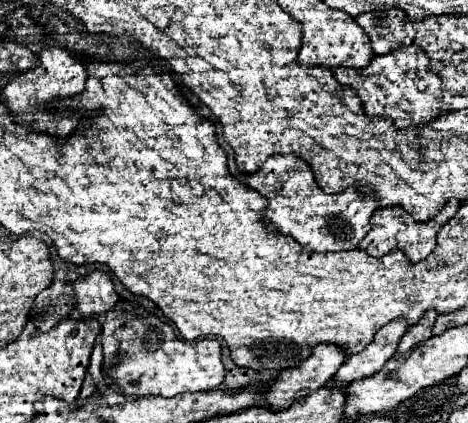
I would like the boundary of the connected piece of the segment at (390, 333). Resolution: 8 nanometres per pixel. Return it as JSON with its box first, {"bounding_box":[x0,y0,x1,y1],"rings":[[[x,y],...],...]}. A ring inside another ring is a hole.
{"bounding_box":[334,319,408,385],"rings":[[[396,319],[392,323],[388,323],[384,329],[380,329],[374,335],[374,341],[360,353],[350,355],[344,365],[338,369],[338,373],[334,375],[334,379],[342,385],[348,385],[356,379],[364,379],[364,377],[372,377],[374,373],[378,373],[384,363],[396,355],[398,351],[398,343],[404,337],[408,329],[408,321],[406,319]]]}

